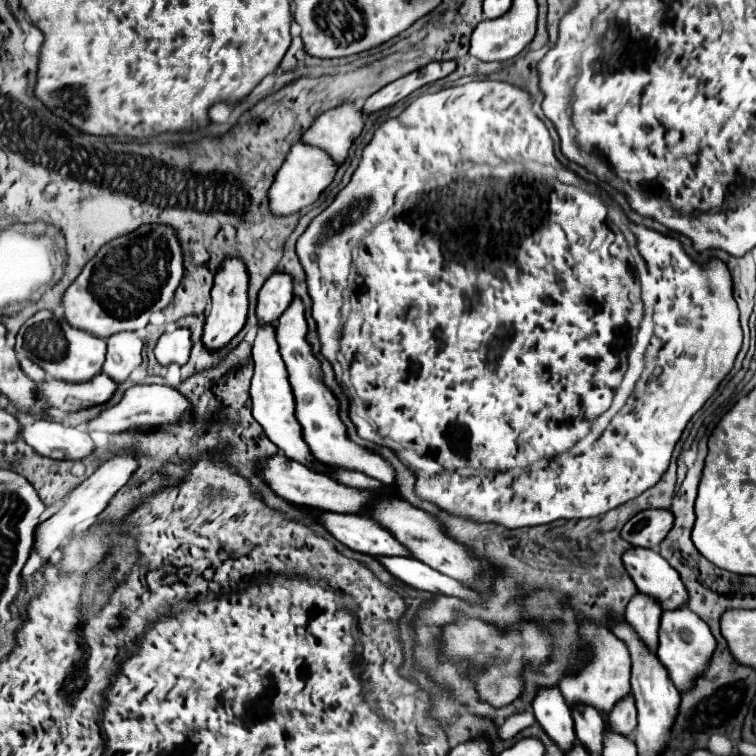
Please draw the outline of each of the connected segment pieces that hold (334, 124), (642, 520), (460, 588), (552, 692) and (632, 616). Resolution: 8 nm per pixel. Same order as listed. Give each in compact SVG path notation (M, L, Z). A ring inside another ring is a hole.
M343 104L339 108L331 108L323 112L311 128L307 128L299 142L301 144L311 144L323 148L331 160L343 164L347 158L351 142L359 136L363 128L363 114L361 110L355 110L351 104Z
M647 508L647 510L637 512L621 528L621 538L633 546L657 550L661 540L667 536L667 532L671 528L673 528L673 512L671 510Z
M377 556L377 560L383 564L383 568L403 584L425 590L425 592L437 592L437 594L447 594L447 596L459 596L467 602L479 602L479 596L471 590L467 590L461 582L443 576L441 572L429 568L427 564L415 560L415 558L405 558L405 556Z
M559 688L539 690L537 698L533 700L533 714L547 736L559 746L559 750L563 754L571 752L571 746L577 744L577 736L571 710L567 708Z
M641 592L635 594L627 604L625 620L627 624L631 624L635 634L641 636L645 648L649 648L651 654L657 654L657 646L659 646L659 640L657 640L659 618L661 618L661 606L653 598Z

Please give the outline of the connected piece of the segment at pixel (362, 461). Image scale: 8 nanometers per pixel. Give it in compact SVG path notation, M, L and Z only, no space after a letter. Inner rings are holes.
M293 300L291 306L285 310L285 314L279 318L275 328L275 340L279 344L279 354L285 362L289 384L295 396L295 418L299 420L303 428L303 440L307 440L307 446L311 448L311 454L327 464L337 464L345 468L361 470L377 480L381 480L385 486L393 484L393 468L377 454L353 444L345 436L345 426L337 416L337 400L327 390L327 386L321 382L321 368L315 356L311 354L311 346L305 340L307 334L307 322L305 322L305 308L301 300Z

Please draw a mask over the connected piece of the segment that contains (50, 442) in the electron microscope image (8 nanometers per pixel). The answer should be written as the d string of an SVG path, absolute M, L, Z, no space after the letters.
M37 420L33 426L21 428L21 438L41 456L55 460L81 460L95 452L95 442L81 426L65 426L61 422Z

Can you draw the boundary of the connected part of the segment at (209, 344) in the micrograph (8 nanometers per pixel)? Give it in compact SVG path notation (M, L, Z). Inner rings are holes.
M227 258L221 270L215 276L215 284L211 288L211 314L205 318L201 342L205 350L215 352L225 348L243 328L247 320L247 270L239 258Z

